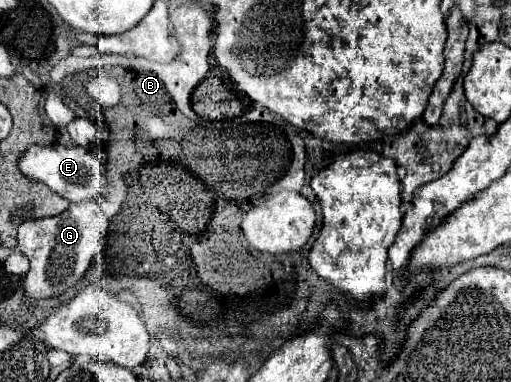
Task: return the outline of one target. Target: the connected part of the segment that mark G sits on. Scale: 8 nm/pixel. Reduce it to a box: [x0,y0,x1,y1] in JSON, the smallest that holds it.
[18,197,108,301]

